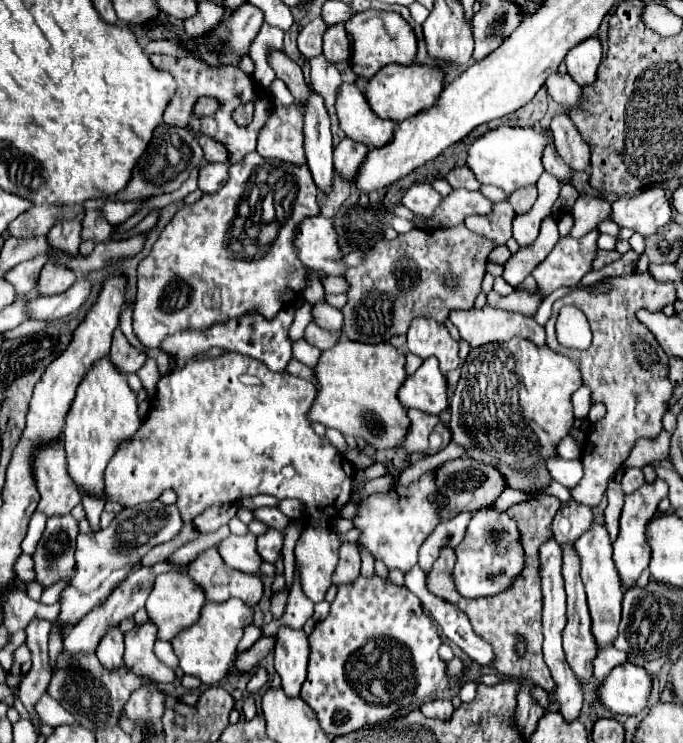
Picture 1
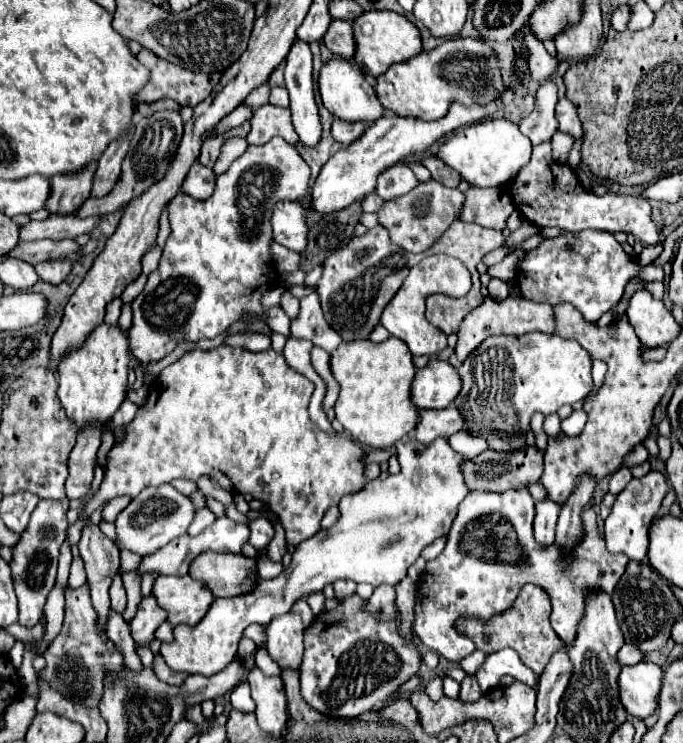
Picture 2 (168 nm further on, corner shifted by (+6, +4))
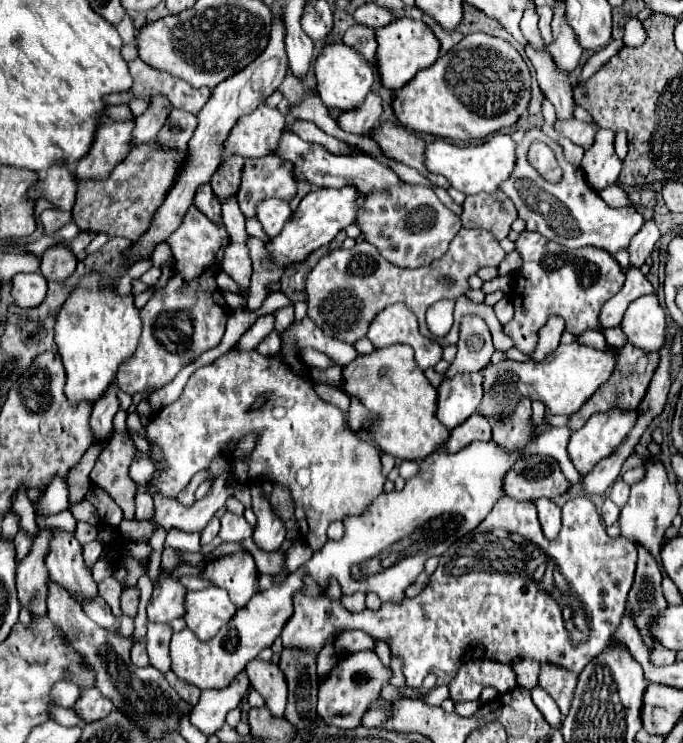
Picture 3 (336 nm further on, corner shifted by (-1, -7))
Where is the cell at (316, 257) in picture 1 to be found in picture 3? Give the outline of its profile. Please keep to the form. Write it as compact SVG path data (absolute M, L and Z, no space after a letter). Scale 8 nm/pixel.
M265 199L257 205L257 219L269 237L279 235L279 229L283 229L283 223L291 217L291 213L289 203L281 199Z

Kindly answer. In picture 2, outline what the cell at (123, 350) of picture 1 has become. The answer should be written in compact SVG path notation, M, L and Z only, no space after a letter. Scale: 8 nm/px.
M120 298L112 300L112 302L108 304L108 308L106 308L106 318L104 318L104 322L106 322L106 324L116 324L118 318L120 318L120 308L122 308L122 300L120 300Z

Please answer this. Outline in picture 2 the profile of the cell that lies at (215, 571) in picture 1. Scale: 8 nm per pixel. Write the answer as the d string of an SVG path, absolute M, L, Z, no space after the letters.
M202 552L190 564L190 576L204 580L214 596L240 596L252 592L256 586L256 560L246 556Z

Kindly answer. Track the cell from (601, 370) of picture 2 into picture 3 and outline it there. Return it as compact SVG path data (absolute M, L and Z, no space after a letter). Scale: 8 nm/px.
M585 331L585 333L575 335L575 343L589 343L595 349L603 349L607 341L605 341L605 337L603 337L601 331Z

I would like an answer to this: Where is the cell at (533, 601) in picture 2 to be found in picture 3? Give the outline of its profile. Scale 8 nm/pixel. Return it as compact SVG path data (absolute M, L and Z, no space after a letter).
M543 667L539 685L555 699L555 703L561 709L561 715L565 717L571 707L571 697L577 685L577 677L571 675L571 671L559 671L559 667L553 667L553 669Z

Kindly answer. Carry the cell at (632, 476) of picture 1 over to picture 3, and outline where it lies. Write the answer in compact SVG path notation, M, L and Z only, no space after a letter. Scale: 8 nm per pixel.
M617 479L615 485L611 487L609 499L611 499L617 507L623 507L623 505L627 503L627 499L629 499L629 485L627 485L623 479Z

